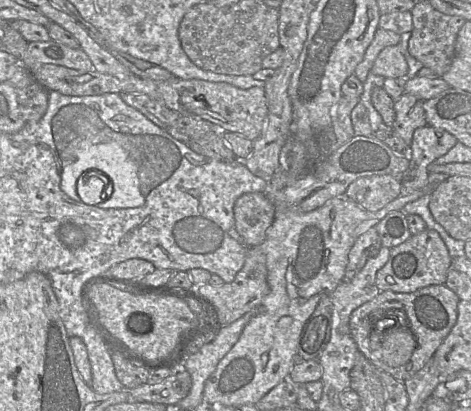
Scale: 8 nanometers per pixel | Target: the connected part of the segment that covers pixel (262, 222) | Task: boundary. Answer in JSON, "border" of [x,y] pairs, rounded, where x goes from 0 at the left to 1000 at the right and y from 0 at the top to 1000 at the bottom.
{"border":[[[558,467],[520,470],[497,496],[499,555],[524,601],[552,599],[586,521],[582,496]]]}

